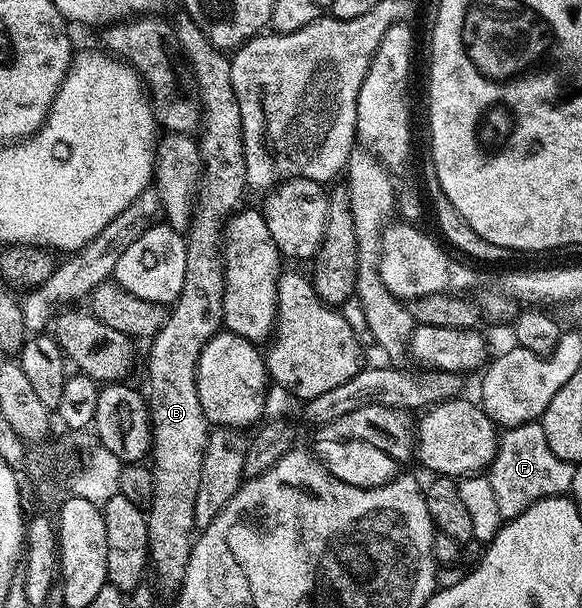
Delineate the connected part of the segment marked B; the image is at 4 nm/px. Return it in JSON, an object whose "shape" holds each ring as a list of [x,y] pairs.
{"shape":[[[182,19],[183,21],[174,22],[173,28],[175,37],[179,40],[179,47],[182,56],[191,64],[191,73],[195,76],[195,85],[199,88],[197,92],[198,100],[201,102],[202,117],[201,117],[201,136],[198,138],[199,150],[203,156],[203,180],[199,184],[199,191],[197,194],[197,204],[195,211],[191,216],[191,228],[185,234],[187,242],[187,250],[185,251],[185,283],[181,283],[181,291],[179,292],[179,300],[174,302],[167,315],[167,322],[165,327],[161,327],[161,331],[157,336],[150,338],[149,345],[151,350],[147,353],[147,383],[151,386],[151,393],[149,392],[149,408],[151,410],[151,436],[153,438],[153,458],[155,457],[155,465],[153,464],[153,472],[155,475],[155,493],[151,497],[151,503],[146,510],[147,526],[149,527],[149,565],[153,570],[155,569],[155,577],[164,585],[165,588],[171,591],[178,590],[185,579],[185,571],[189,567],[189,555],[191,554],[191,546],[193,544],[193,534],[196,532],[194,525],[194,511],[193,503],[197,503],[197,487],[201,483],[201,463],[205,459],[205,447],[207,446],[207,438],[209,436],[209,422],[205,411],[201,407],[201,399],[197,391],[197,367],[201,359],[201,351],[205,347],[205,343],[209,343],[209,339],[214,337],[216,333],[224,328],[223,324],[223,292],[225,291],[225,271],[223,270],[223,263],[225,260],[225,223],[230,221],[240,209],[244,208],[245,201],[243,196],[249,193],[249,186],[247,183],[247,168],[245,167],[245,155],[243,154],[243,128],[241,127],[241,107],[237,103],[237,95],[233,91],[233,75],[231,74],[231,57],[228,56],[224,50],[219,49],[214,43],[205,35],[205,31],[201,31],[201,27],[197,27],[197,23],[193,23],[190,19]]]}

